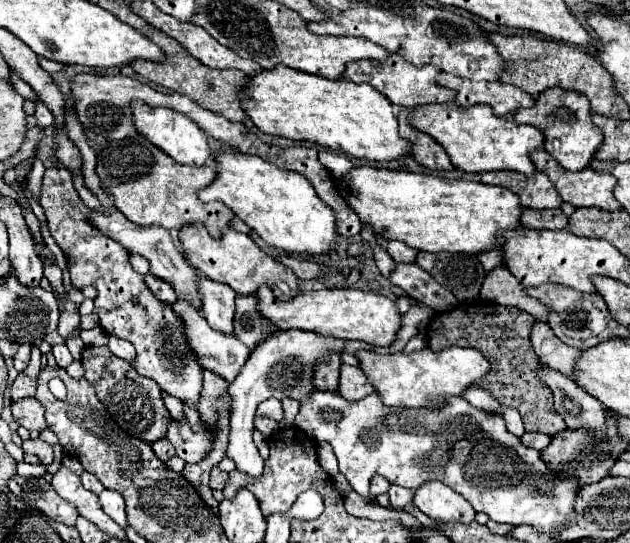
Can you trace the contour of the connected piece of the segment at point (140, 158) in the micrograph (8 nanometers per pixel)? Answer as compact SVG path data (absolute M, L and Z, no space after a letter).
M142 135L122 141L112 141L106 149L102 149L98 153L96 173L102 185L114 197L116 209L136 225L144 227L160 225L168 231L172 229L180 231L186 225L200 223L208 229L212 237L218 239L222 237L222 231L228 229L232 219L236 217L234 211L224 203L202 203L198 199L198 191L210 185L218 175L212 165L204 167L180 165Z

